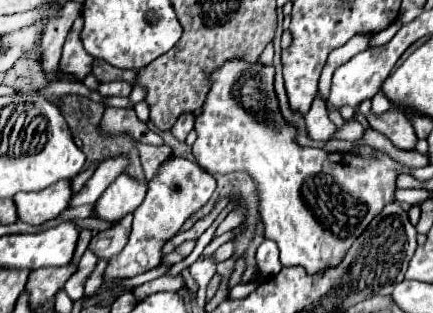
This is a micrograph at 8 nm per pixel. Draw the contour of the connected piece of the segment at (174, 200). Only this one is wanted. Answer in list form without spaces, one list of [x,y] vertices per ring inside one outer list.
[[[169,155],[159,165],[157,175],[149,181],[149,189],[143,203],[133,211],[131,237],[123,247],[123,251],[109,261],[103,279],[113,279],[113,277],[125,279],[157,267],[161,261],[163,243],[171,239],[179,231],[179,227],[211,199],[215,187],[217,187],[215,177],[205,169],[201,169],[197,163]]]

